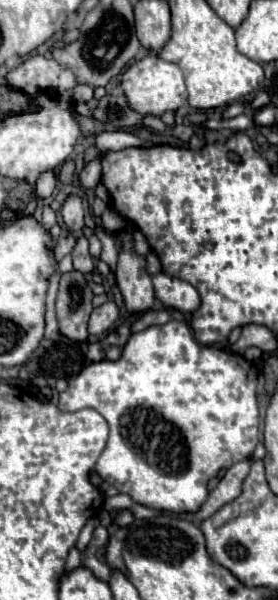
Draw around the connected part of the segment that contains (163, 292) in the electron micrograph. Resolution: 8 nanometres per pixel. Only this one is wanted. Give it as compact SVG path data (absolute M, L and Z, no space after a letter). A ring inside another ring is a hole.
M157 273L157 275L153 275L153 285L155 285L155 295L167 307L173 307L173 309L179 309L185 313L193 313L201 305L197 289L177 277Z

